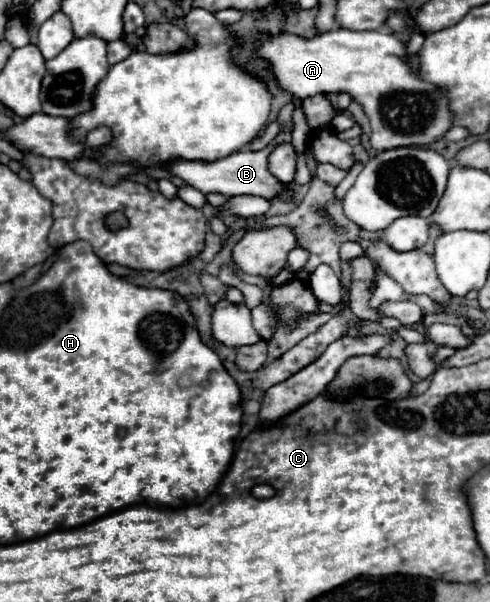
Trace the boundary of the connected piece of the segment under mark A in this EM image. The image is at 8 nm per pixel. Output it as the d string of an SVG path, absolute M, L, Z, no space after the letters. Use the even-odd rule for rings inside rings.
M334 29L312 39L268 33L264 41L256 41L254 51L270 65L280 89L300 101L316 93L348 93L358 101L372 125L370 147L374 151L422 147L440 139L452 125L446 97L432 83L418 79L416 69L410 69L406 47L390 31Z

